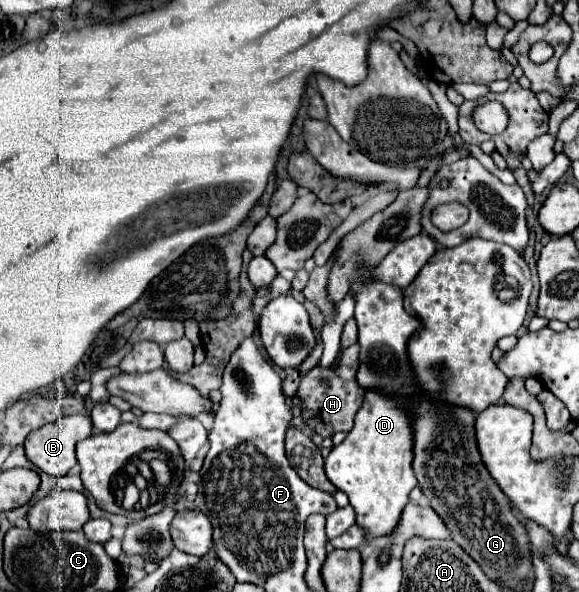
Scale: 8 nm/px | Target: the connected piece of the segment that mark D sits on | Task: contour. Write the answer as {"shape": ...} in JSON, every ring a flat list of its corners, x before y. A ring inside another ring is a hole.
{"shape":[[366,389,364,403,356,413,356,425,346,439,336,445,326,457,326,475,344,491,350,505,356,509,356,523,364,525,368,537,392,533,402,509,408,503,408,493,416,487,412,471,414,461,414,429,412,411,398,397]]}

